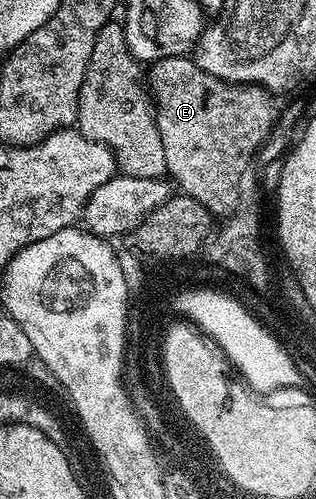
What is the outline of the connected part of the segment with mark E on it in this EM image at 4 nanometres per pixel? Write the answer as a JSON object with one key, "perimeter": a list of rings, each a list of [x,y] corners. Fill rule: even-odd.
{"perimeter":[[[192,57],[164,58],[152,63],[147,70],[147,85],[157,111],[159,140],[163,140],[165,173],[180,193],[199,200],[203,208],[215,216],[228,216],[239,204],[239,182],[250,173],[258,150],[273,131],[278,107],[273,107],[274,95],[263,86],[224,82],[211,76]]]}

